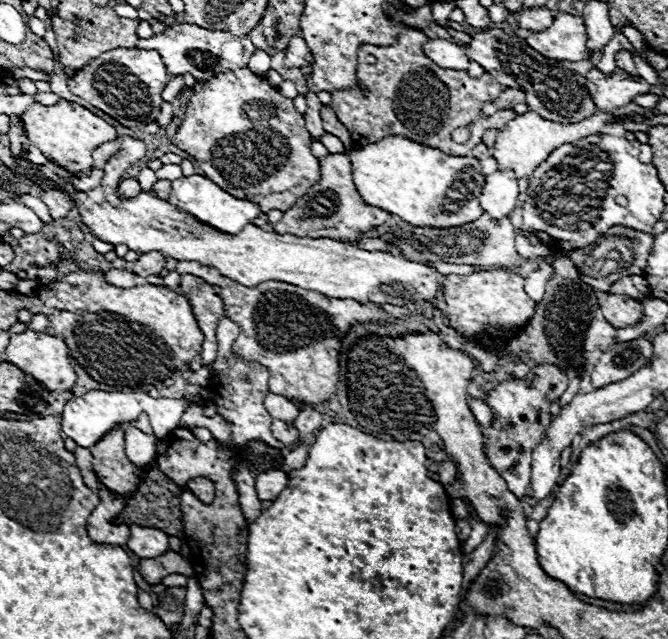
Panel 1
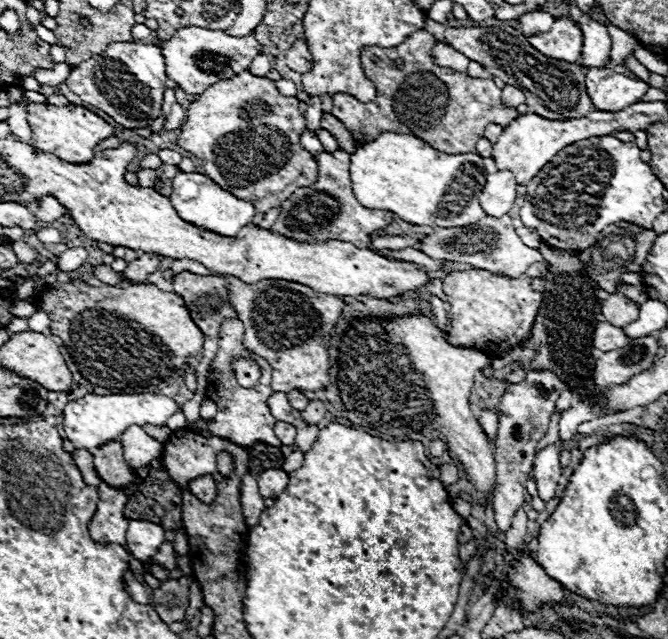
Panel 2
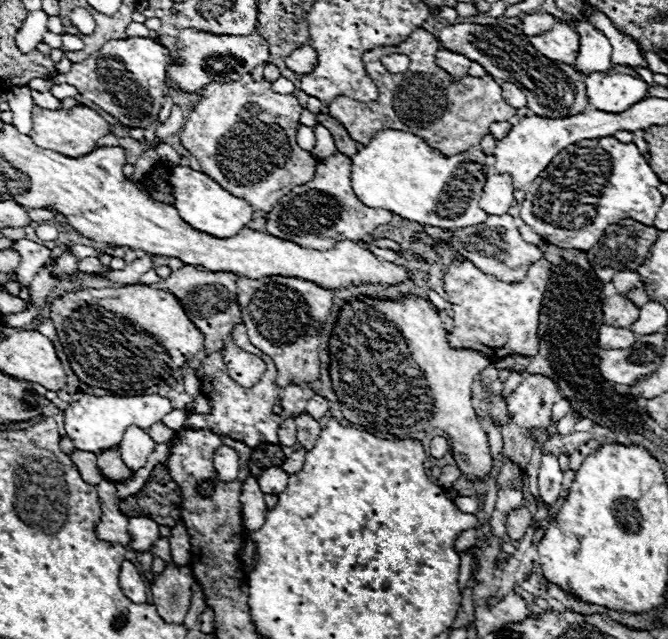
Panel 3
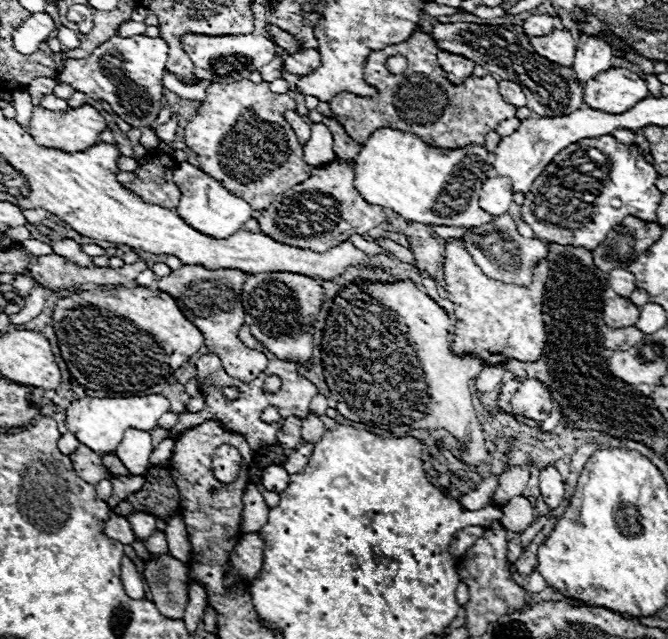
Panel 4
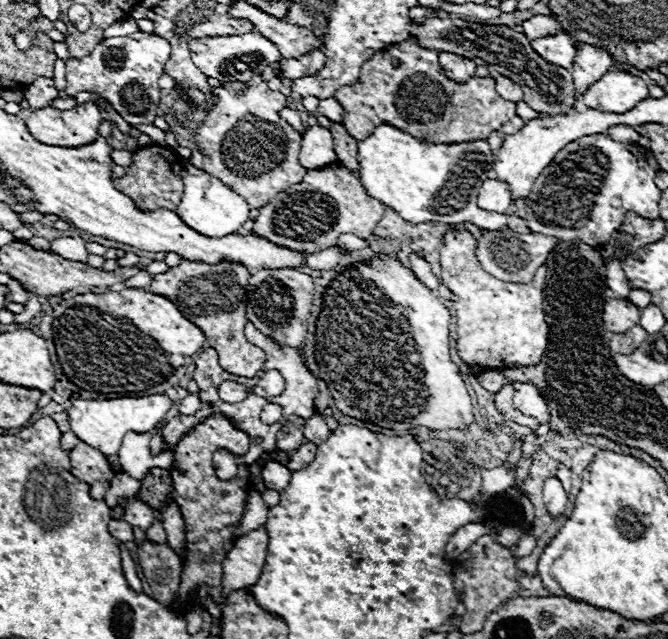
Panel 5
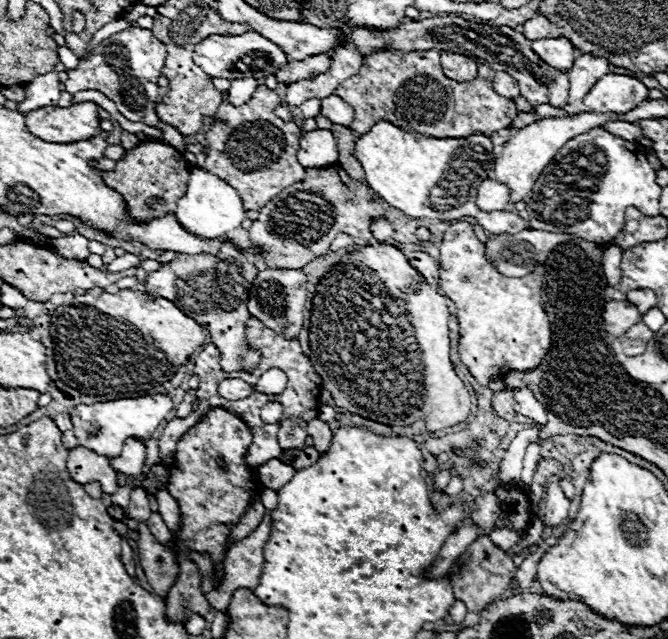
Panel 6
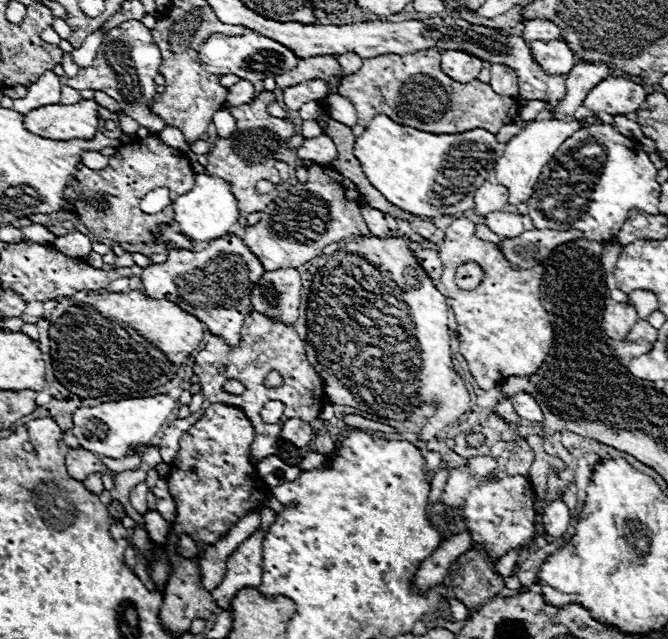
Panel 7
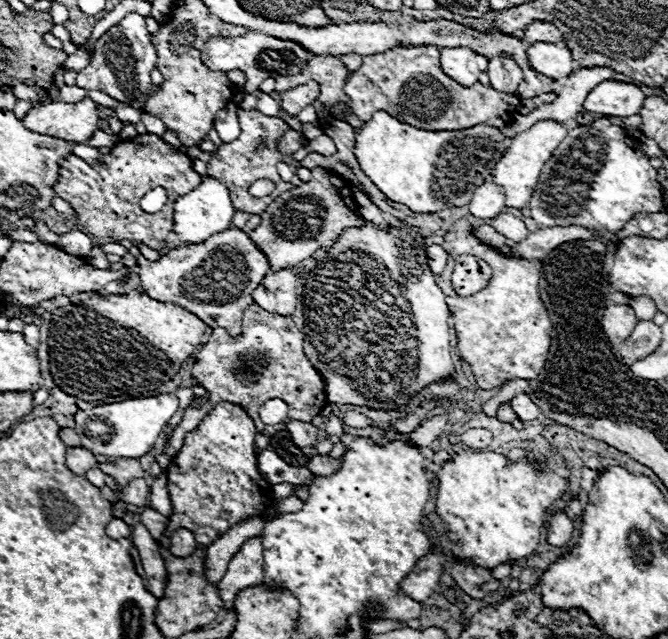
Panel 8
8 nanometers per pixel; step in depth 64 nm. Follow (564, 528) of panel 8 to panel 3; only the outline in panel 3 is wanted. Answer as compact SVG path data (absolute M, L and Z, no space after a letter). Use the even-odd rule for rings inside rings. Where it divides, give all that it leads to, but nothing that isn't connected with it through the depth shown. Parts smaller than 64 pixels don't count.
M542 456L538 470L538 490L544 504L554 504L562 492L562 470L556 456Z

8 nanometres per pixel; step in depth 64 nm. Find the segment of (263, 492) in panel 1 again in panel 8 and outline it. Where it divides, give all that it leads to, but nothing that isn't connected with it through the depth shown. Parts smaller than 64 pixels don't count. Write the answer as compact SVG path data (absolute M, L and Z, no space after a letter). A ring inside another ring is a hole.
M274 450L258 452L258 468L270 484L310 484L314 476L308 468L296 468L286 464Z

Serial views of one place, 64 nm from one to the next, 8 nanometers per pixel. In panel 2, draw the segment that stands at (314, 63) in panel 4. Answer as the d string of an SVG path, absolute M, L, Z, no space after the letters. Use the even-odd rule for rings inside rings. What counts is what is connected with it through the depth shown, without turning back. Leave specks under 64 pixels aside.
M298 40L292 44L292 48L288 50L286 54L286 64L288 68L292 68L294 72L300 72L300 74L306 74L312 70L312 54L310 54L310 48L304 44L304 40Z

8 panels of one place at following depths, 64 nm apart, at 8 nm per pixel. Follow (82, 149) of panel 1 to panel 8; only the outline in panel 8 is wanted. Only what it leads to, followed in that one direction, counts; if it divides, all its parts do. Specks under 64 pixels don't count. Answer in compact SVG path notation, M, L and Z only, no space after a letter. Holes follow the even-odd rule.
M84 98L76 104L36 104L26 112L22 122L26 128L44 136L62 138L68 142L86 142L88 138L92 138L98 120L98 104L90 98Z

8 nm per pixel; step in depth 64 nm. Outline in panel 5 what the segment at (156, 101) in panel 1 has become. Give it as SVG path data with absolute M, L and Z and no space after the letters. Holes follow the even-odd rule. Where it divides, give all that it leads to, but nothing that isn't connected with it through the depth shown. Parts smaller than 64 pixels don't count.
M134 32L130 36L118 36L102 40L82 60L72 58L66 62L66 94L78 92L100 94L112 102L114 110L128 124L152 124L160 114L160 86L158 78L164 74L164 64L170 56L170 44L160 36L148 32Z

